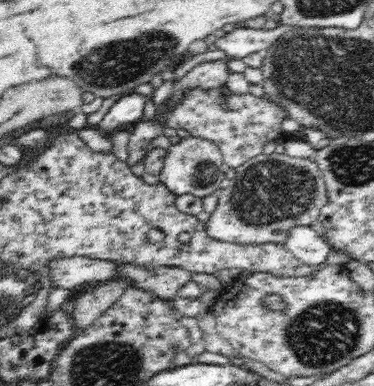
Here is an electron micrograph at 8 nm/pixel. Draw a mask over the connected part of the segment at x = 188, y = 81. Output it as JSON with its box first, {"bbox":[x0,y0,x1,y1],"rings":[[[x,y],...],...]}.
{"bbox":[170,59,232,102],"rings":[[[218,59],[215,61],[205,61],[198,63],[180,81],[173,84],[173,93],[170,100],[177,102],[181,98],[181,93],[186,88],[213,88],[224,86],[228,81],[228,75],[232,73],[228,60]]]}

